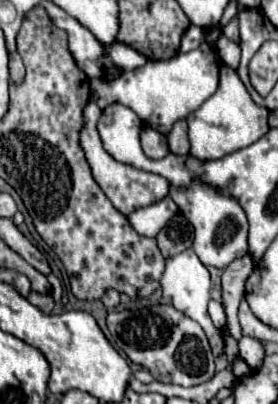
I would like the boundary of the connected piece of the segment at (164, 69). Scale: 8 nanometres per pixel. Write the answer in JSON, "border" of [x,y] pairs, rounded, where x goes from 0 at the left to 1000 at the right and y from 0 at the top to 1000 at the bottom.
{"border":[[[730,101],[701,126],[637,131],[629,141],[586,151],[529,151],[514,166],[457,176],[414,200],[327,196],[327,220],[363,270],[399,255],[457,260],[507,290],[507,300],[601,334],[629,300],[694,280],[737,245],[752,245],[781,225],[788,166],[795,146],[773,116]]]}

